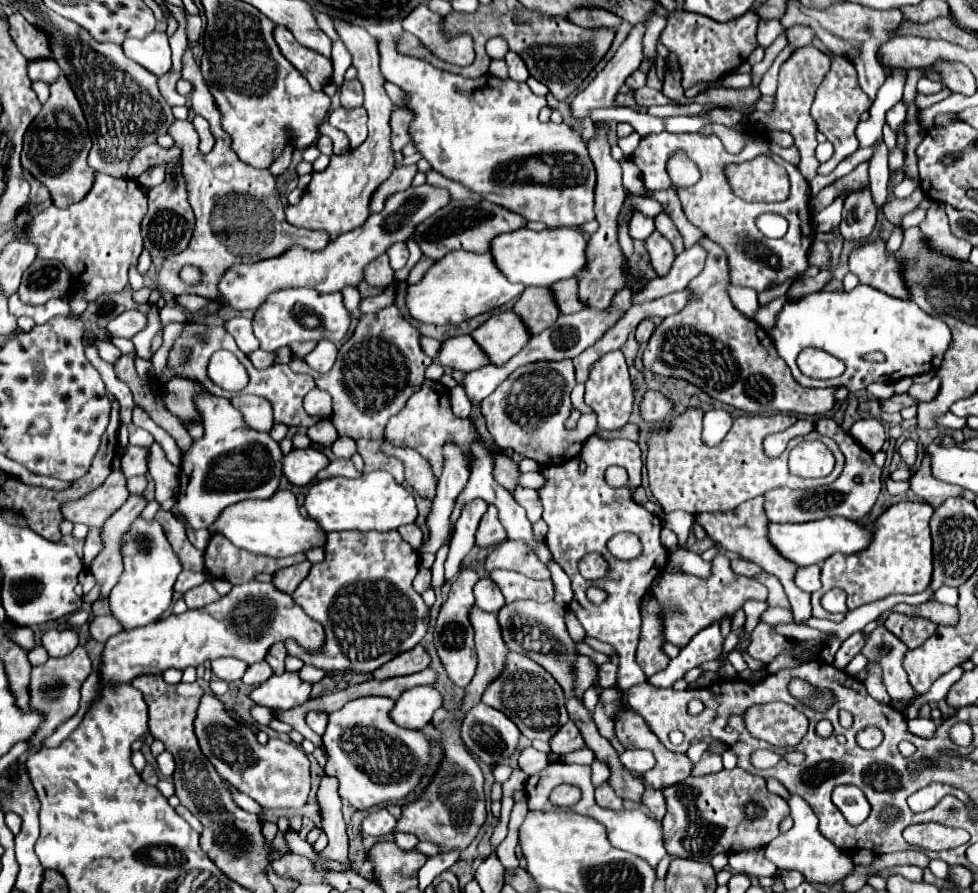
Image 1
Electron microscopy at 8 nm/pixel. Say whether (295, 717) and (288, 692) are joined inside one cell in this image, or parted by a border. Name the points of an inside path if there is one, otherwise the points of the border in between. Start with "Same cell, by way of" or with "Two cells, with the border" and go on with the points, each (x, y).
Two cells, with the border (274, 710), (280, 709), (281, 711), (287, 711), (287, 709), (299, 707), (299, 705), (303, 705), (303, 703), (308, 704)

